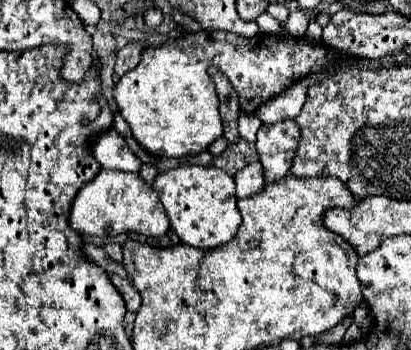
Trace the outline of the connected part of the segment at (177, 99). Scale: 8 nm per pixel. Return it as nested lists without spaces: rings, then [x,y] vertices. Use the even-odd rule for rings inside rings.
[[[200,30],[200,32],[186,32],[170,42],[170,46],[158,46],[158,48],[144,48],[140,64],[126,72],[118,84],[114,84],[114,100],[118,104],[118,110],[122,118],[128,122],[132,130],[132,138],[156,158],[182,158],[188,154],[202,152],[212,144],[212,132],[222,132],[220,116],[218,116],[218,100],[212,80],[208,80],[208,64],[222,70],[228,80],[232,82],[234,90],[238,92],[242,112],[254,112],[262,102],[278,96],[288,86],[292,86],[300,76],[308,76],[312,72],[320,72],[330,66],[332,58],[340,54],[328,52],[322,46],[314,46],[306,42],[304,38],[294,36],[270,36],[260,34],[254,38],[236,36],[232,32],[224,30]]]

